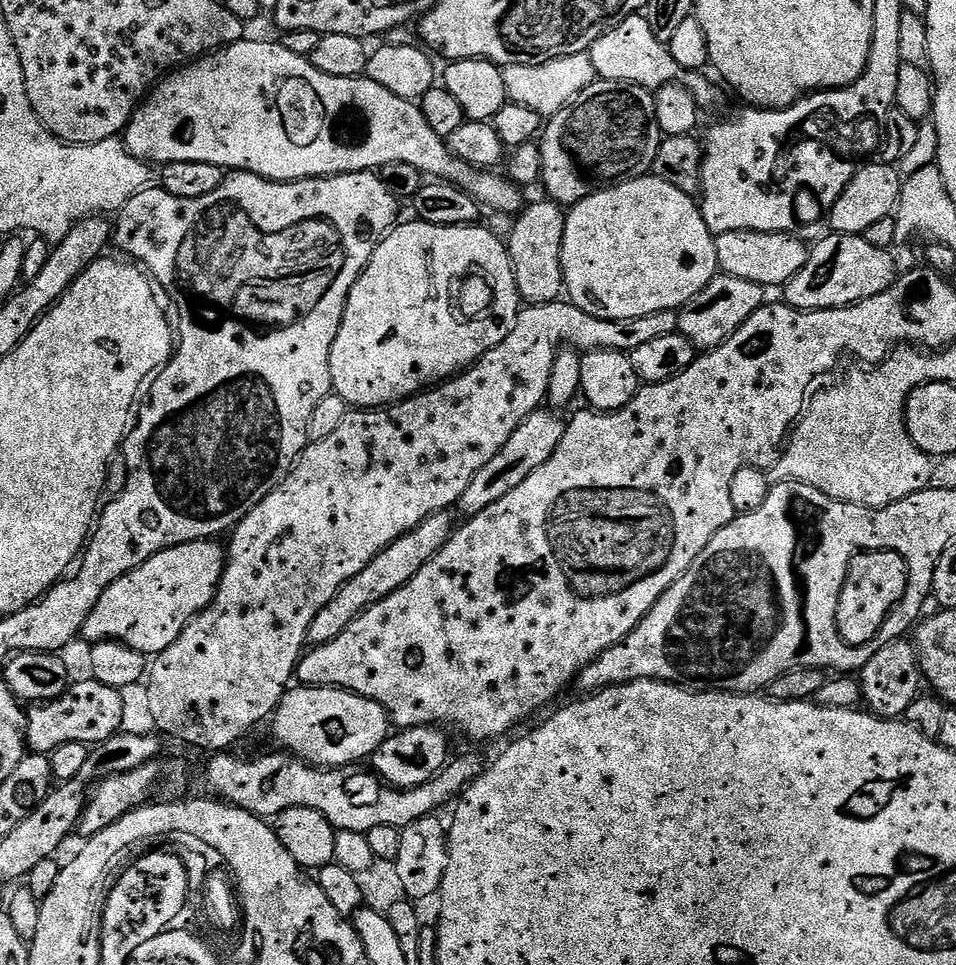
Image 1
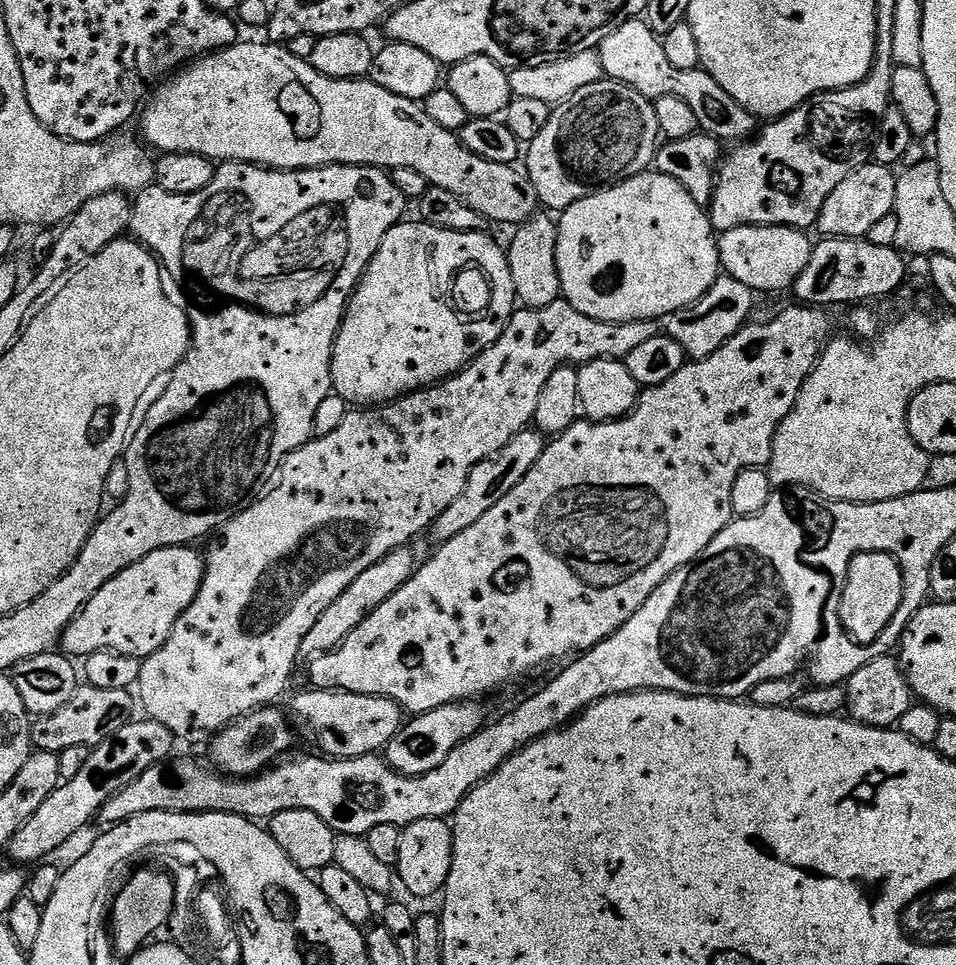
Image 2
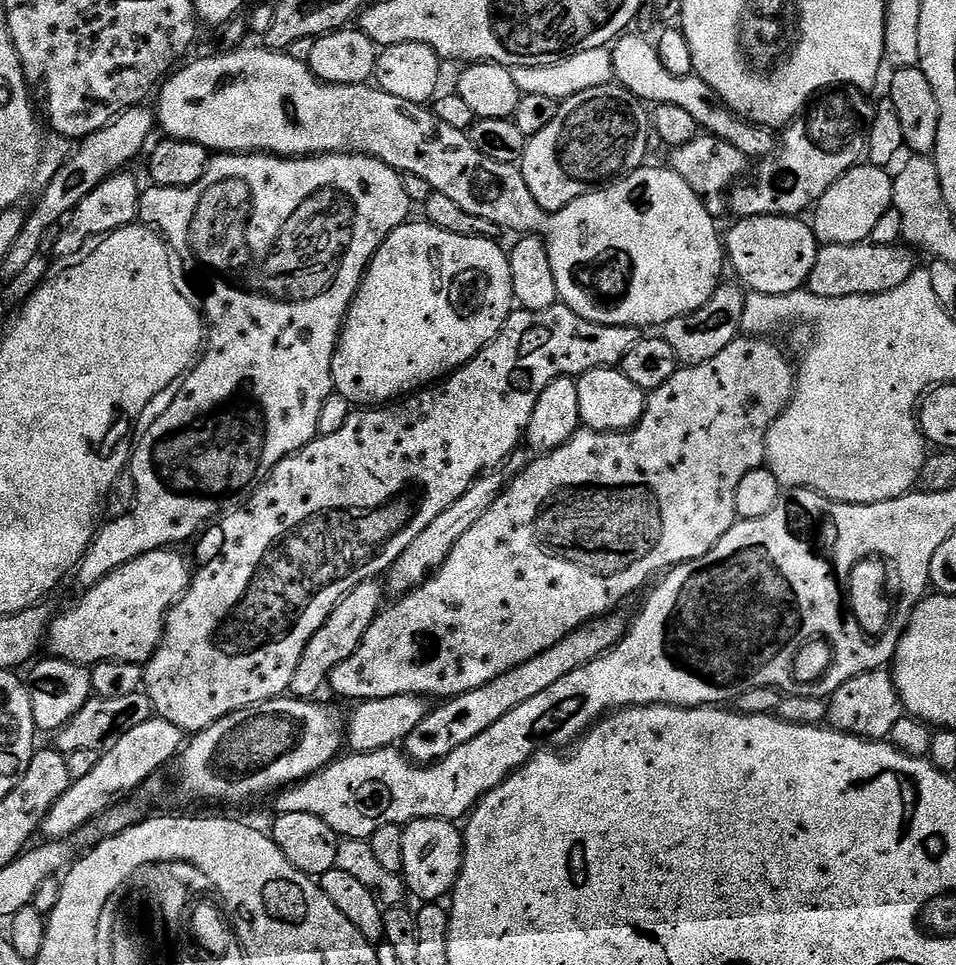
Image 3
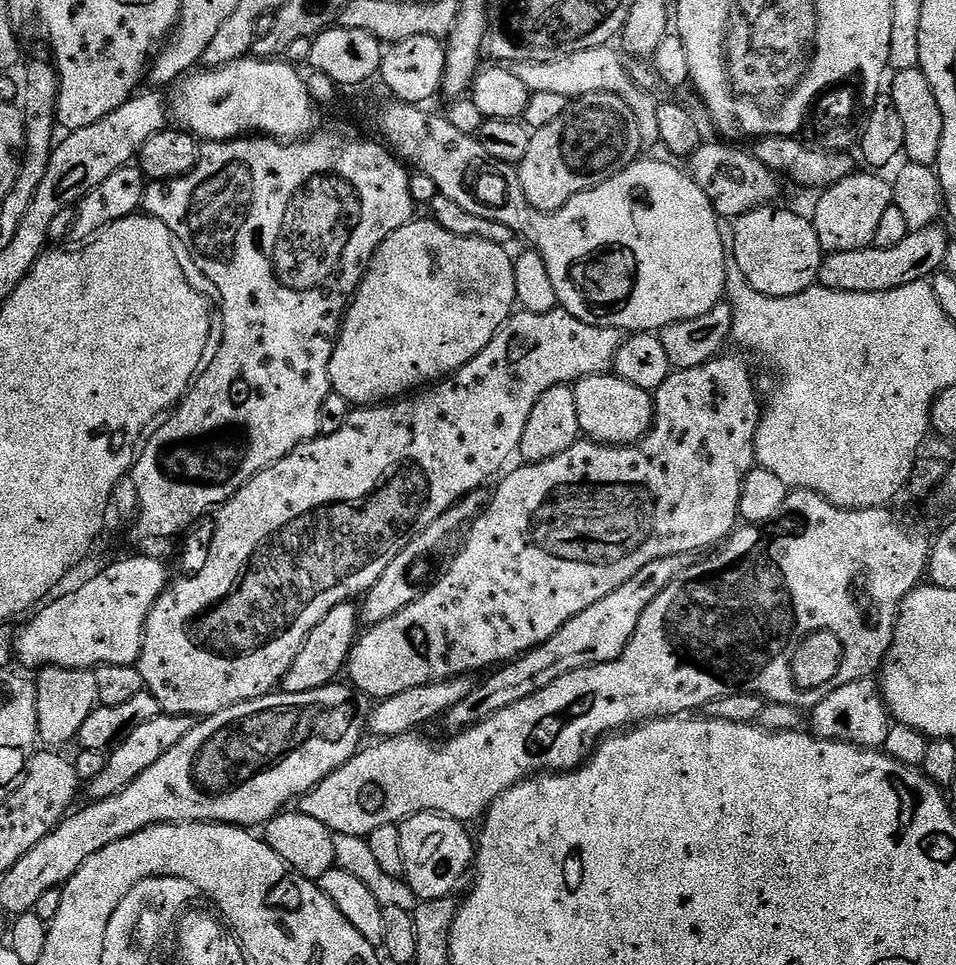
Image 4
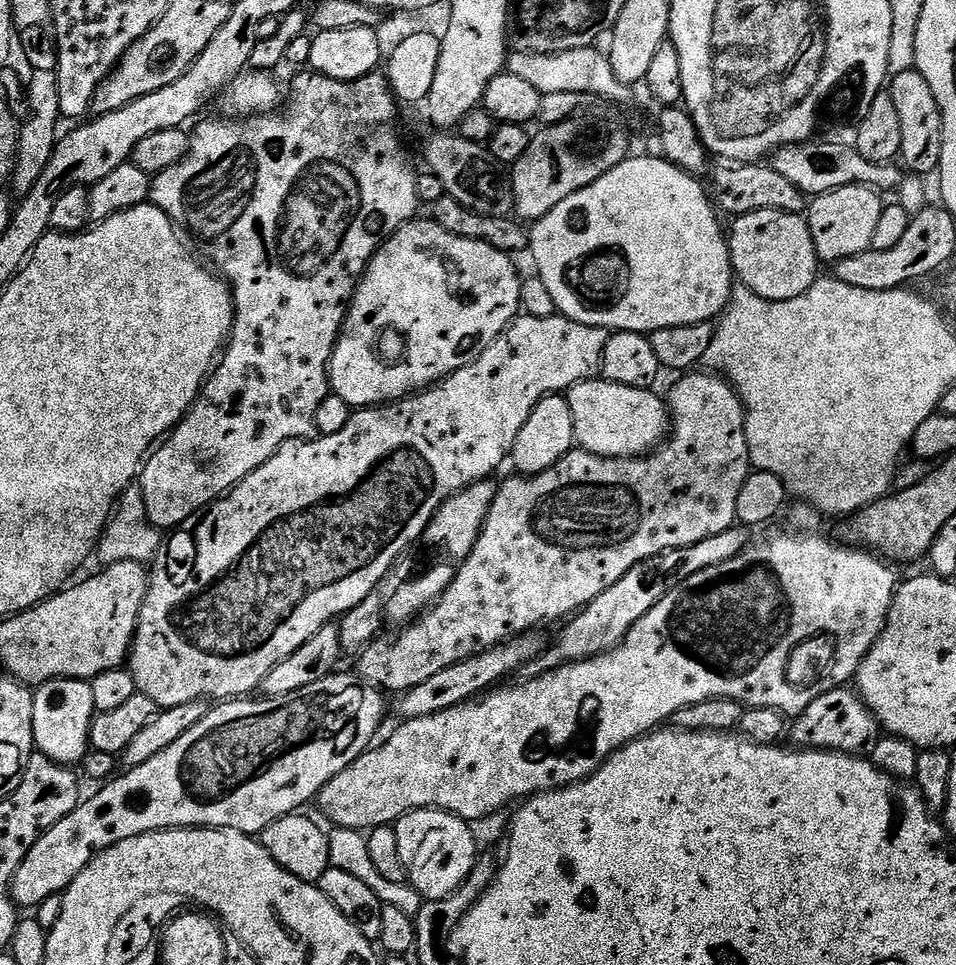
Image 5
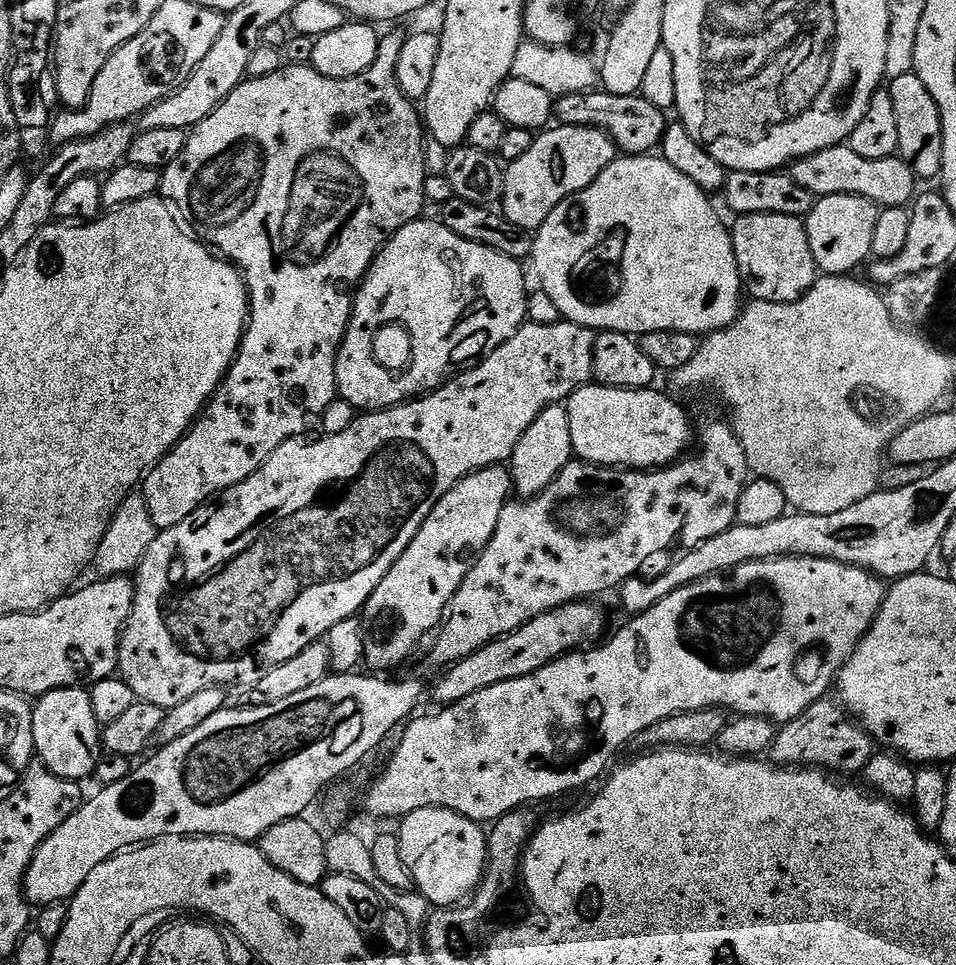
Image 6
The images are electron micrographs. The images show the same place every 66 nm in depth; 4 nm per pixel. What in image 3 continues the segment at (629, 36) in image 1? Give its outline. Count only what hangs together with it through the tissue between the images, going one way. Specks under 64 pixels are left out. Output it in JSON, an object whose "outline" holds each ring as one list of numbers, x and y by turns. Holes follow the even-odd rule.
{"outline":[[625,34,611,45,612,57,614,58,614,80,621,84,630,94,634,94,645,105,655,106,665,104,666,106,682,106,694,117,694,122,709,136,722,138,722,142,730,142,737,150,742,150,749,161,759,162,775,156,778,151,778,136,775,131,761,124,752,124,744,120,734,110,721,104,716,98,716,91,702,78,695,74,690,76,679,76,670,74,666,66,662,66,662,58,658,54,655,43,644,36,632,36]]}

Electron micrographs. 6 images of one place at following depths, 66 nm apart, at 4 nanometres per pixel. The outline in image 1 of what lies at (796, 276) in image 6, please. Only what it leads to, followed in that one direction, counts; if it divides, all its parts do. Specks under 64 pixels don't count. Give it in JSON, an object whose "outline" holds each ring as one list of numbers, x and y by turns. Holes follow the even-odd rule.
{"outline":[[727,232,715,237,716,263,723,275,746,278,746,282,761,284,765,290,779,289,808,261,809,245,798,237,790,232]]}

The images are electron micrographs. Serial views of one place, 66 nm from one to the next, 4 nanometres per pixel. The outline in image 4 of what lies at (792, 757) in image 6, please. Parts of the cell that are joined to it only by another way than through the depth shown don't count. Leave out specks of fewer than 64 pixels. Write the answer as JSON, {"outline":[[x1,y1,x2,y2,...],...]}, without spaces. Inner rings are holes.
{"outline":[[872,678,855,680,846,686,838,686,833,692,828,691,826,698,822,698,822,702,810,712,811,731,821,740,837,740,859,748,883,749,893,723,884,695,880,693,880,685]]}

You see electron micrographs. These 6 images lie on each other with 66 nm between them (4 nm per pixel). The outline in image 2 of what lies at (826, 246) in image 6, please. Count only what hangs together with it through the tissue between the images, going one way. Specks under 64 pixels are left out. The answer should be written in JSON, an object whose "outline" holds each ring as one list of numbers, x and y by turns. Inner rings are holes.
{"outline":[[869,162,856,168,826,198,816,219,815,227,820,228,824,238,850,238,859,240,867,237,868,231,886,214,894,211,897,173,889,165]]}

